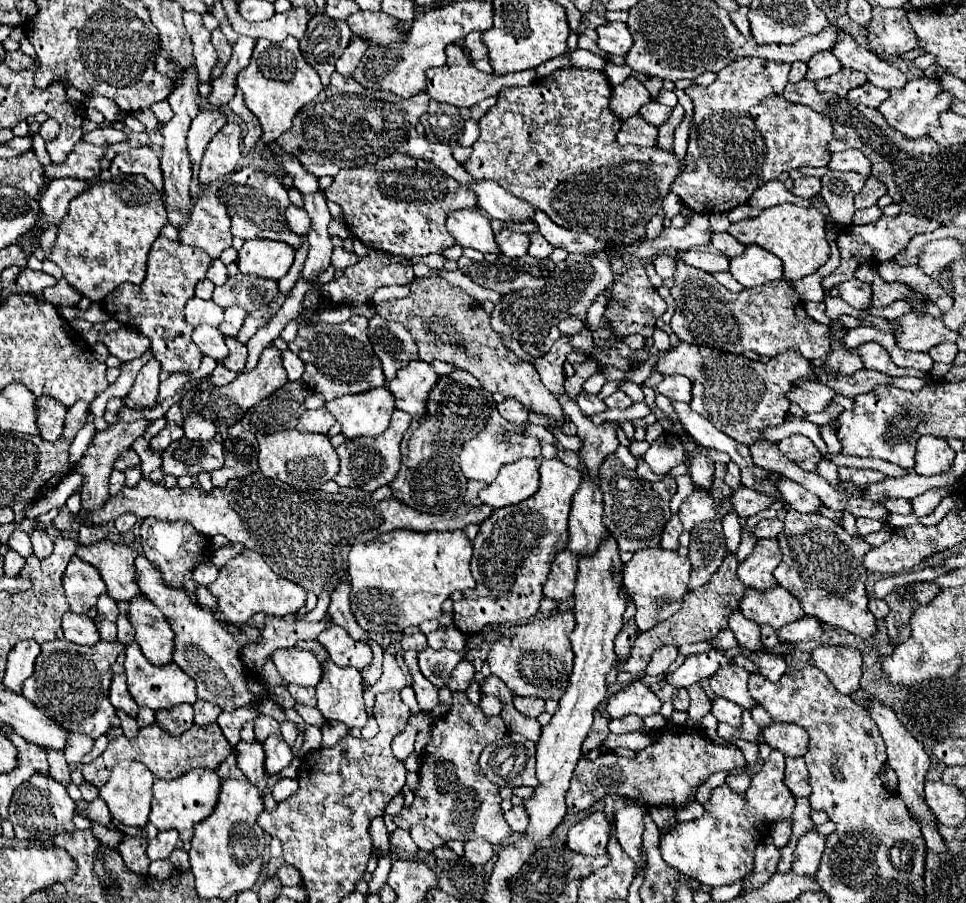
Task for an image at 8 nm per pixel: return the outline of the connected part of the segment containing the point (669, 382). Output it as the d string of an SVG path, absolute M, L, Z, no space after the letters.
M669 375L657 385L657 391L661 391L665 397L669 397L671 401L683 401L683 403L691 403L691 389L693 389L693 383L683 375Z

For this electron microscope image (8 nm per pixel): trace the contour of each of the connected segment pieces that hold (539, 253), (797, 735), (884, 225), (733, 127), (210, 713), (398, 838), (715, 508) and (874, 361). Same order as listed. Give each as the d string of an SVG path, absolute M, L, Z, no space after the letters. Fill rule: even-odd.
M529 233L529 239L531 239L531 245L529 245L529 255L533 257L539 257L539 259L545 259L551 255L553 247L549 247L549 243L545 243L545 239L541 239L541 235L535 233Z
M773 721L769 727L763 729L763 737L771 749L781 751L785 757L801 757L807 753L809 735L795 723Z
M899 213L897 217L885 217L883 215L881 221L877 221L873 225L847 225L847 227L843 227L839 237L837 237L837 247L841 251L841 265L831 275L821 279L821 287L825 291L831 291L837 283L851 279L859 265L863 265L863 263L879 265L883 261L893 259L897 253L901 253L905 249L905 245L911 241L913 235L929 233L929 231L935 231L937 227L939 227L937 221L929 221L929 219L923 219L923 217L913 217L909 213Z
M749 57L719 71L715 83L707 87L693 83L685 89L693 99L695 115L685 155L687 169L671 185L685 207L705 215L725 213L745 205L755 189L785 171L829 163L827 143L833 139L833 125L815 109L783 97L787 75L787 63Z
M197 699L197 703L193 707L195 707L195 723L197 725L215 723L217 717L221 715L221 711L223 711L219 705L213 705L213 703L203 701L203 699Z
M395 829L395 831L391 833L389 843L391 843L391 847L397 847L399 851L407 851L409 855L413 855L413 853L419 851L417 845L413 843L413 839L409 837L409 833L407 833L405 829Z
M695 491L689 499L685 499L679 507L679 519L683 523L685 531L691 531L695 523L709 521L709 519L723 519L727 511L733 511L729 499L723 505L717 505L711 495L705 495L703 491Z
M863 343L861 347L857 347L857 353L865 365L865 369L875 369L875 371L883 371L891 377L901 377L901 375L919 375L919 371L913 371L913 369L901 369L897 367L889 353L879 345L879 343Z

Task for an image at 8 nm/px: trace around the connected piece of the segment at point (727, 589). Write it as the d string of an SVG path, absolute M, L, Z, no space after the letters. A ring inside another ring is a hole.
M727 553L721 567L713 573L713 577L709 579L709 583L705 583L703 587L699 589L693 589L689 591L685 597L683 597L683 607L671 615L667 621L659 623L657 627L653 627L651 631L643 631L637 635L633 647L631 647L631 653L625 661L617 661L615 663L615 669L621 673L621 671L627 671L627 673L641 673L649 659L651 659L651 653L663 645L675 645L675 647L681 647L683 643L699 643L699 641L707 641L711 637L717 637L721 629L727 627L727 617L731 611L739 609L739 601L741 601L741 595L745 593L745 585L737 579L737 557L733 553Z

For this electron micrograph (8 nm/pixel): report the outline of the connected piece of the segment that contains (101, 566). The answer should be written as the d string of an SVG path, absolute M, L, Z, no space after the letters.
M101 539L91 545L79 543L77 557L95 565L101 571L111 599L131 599L133 595L137 595L137 585L133 585L133 561L137 557L135 549L113 543L109 539Z

